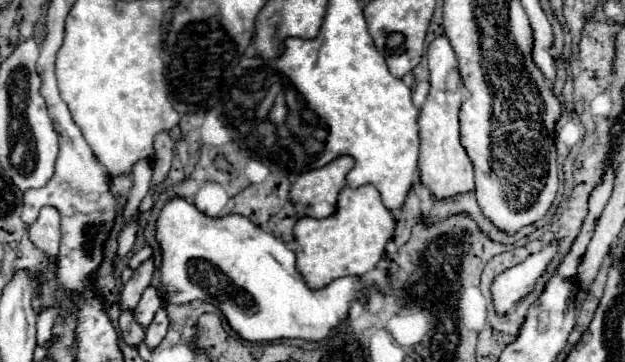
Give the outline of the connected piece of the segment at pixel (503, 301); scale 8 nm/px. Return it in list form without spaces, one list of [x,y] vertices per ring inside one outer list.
[[[557,242],[549,244],[543,252],[529,256],[525,262],[509,268],[493,282],[493,304],[499,314],[505,314],[515,308],[515,302],[523,298],[533,284],[541,278],[545,266],[557,252]]]

